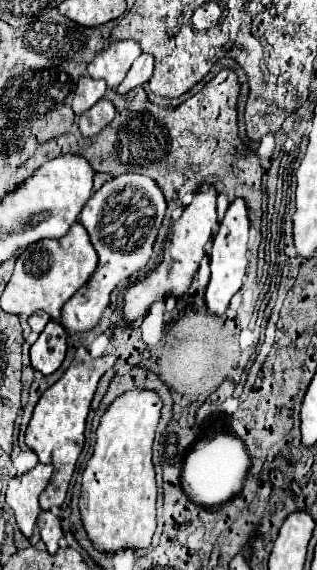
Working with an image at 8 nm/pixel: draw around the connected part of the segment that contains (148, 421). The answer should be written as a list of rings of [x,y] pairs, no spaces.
[[[132,390],[118,396],[110,408],[104,412],[100,426],[96,430],[96,446],[92,458],[86,462],[80,488],[80,516],[88,540],[100,552],[118,552],[124,548],[142,550],[148,548],[156,530],[156,478],[152,466],[152,442],[156,424],[160,420],[162,402],[152,390]]]

